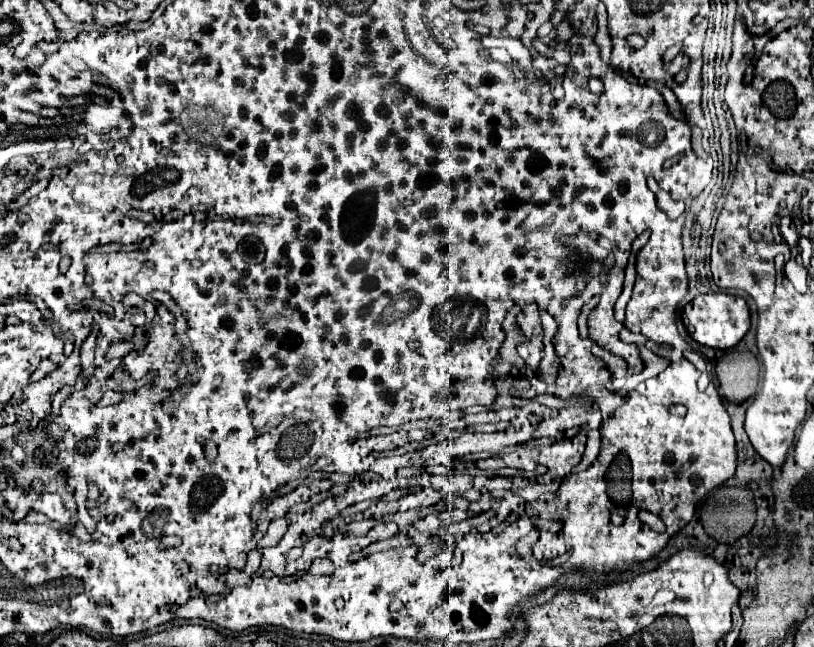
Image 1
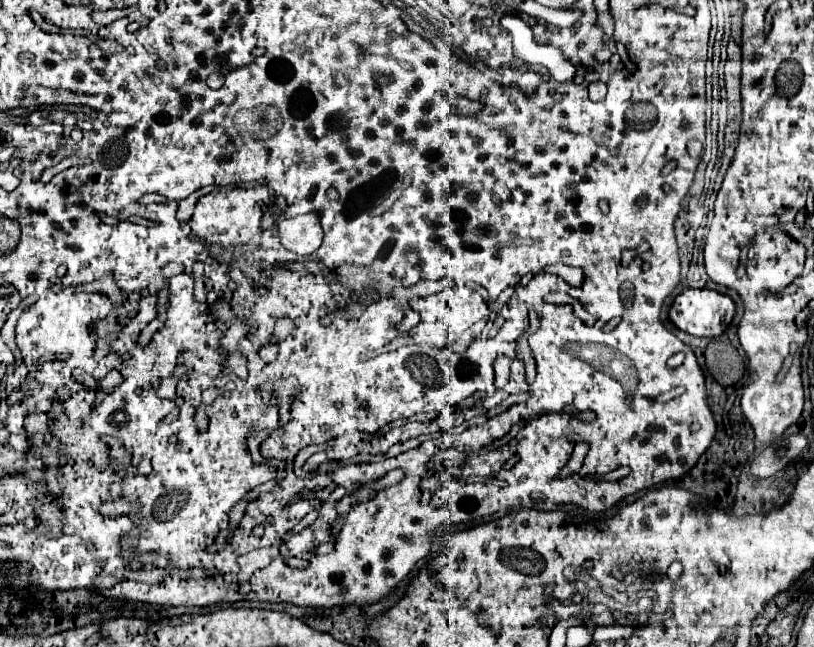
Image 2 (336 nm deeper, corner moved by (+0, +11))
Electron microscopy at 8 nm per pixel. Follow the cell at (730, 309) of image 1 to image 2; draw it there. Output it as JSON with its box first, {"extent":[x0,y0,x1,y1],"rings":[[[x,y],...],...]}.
{"extent":[670,289,734,337],"rings":[[[686,289],[670,309],[670,321],[698,337],[718,337],[734,317],[734,301],[714,289]]]}

